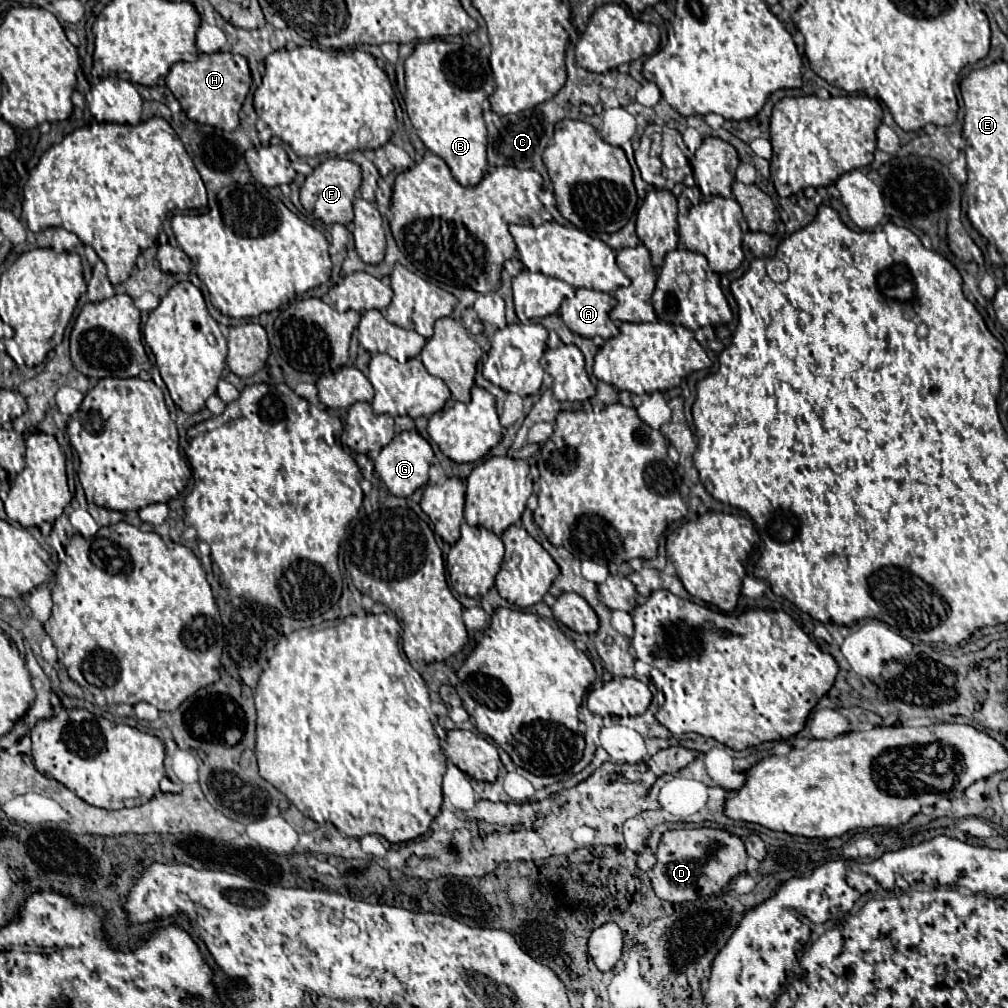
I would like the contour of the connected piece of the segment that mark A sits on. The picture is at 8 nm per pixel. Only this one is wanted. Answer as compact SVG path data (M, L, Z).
M577 289L573 299L565 299L559 307L563 323L577 335L610 339L619 334L619 327L609 319L609 311L615 307L615 297L603 291Z

